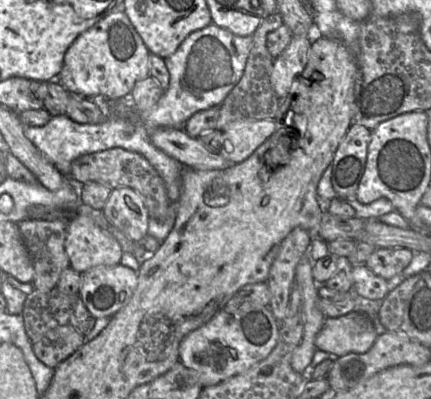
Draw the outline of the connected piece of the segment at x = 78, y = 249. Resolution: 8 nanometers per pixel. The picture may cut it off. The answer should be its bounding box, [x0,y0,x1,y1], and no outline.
[65,215,124,273]

